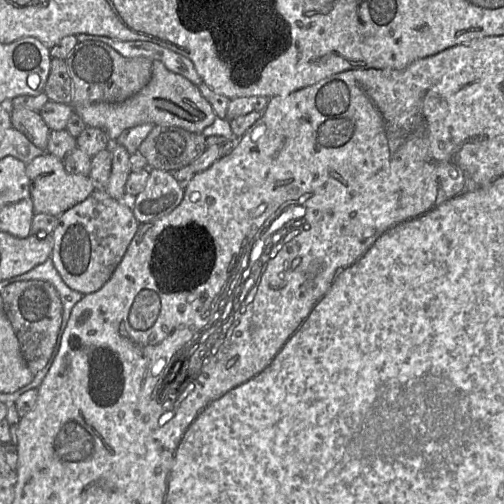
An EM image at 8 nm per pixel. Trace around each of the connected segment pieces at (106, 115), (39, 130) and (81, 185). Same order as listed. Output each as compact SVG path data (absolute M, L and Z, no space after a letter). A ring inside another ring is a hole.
M158 60L152 61L149 83L132 97L120 103L94 103L75 107L73 110L86 126L102 129L112 143L124 130L142 124L177 126L190 132L202 133L217 118L198 86L184 76L170 71Z
M26 108L10 109L11 125L21 132L36 147L46 152L50 129L40 116Z
M43 153L28 163L26 173L30 180L34 213L45 213L59 217L68 209L84 201L96 189L96 184L89 176L68 172L63 161L49 153Z

